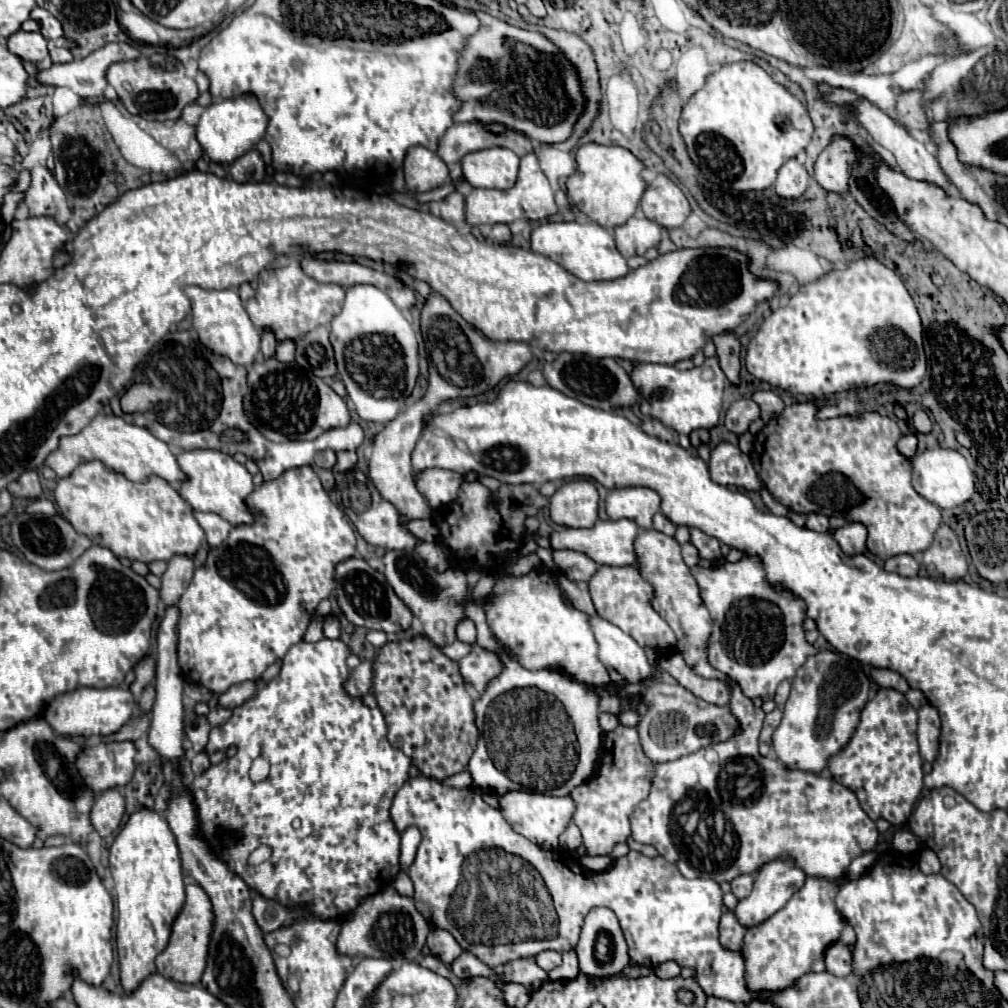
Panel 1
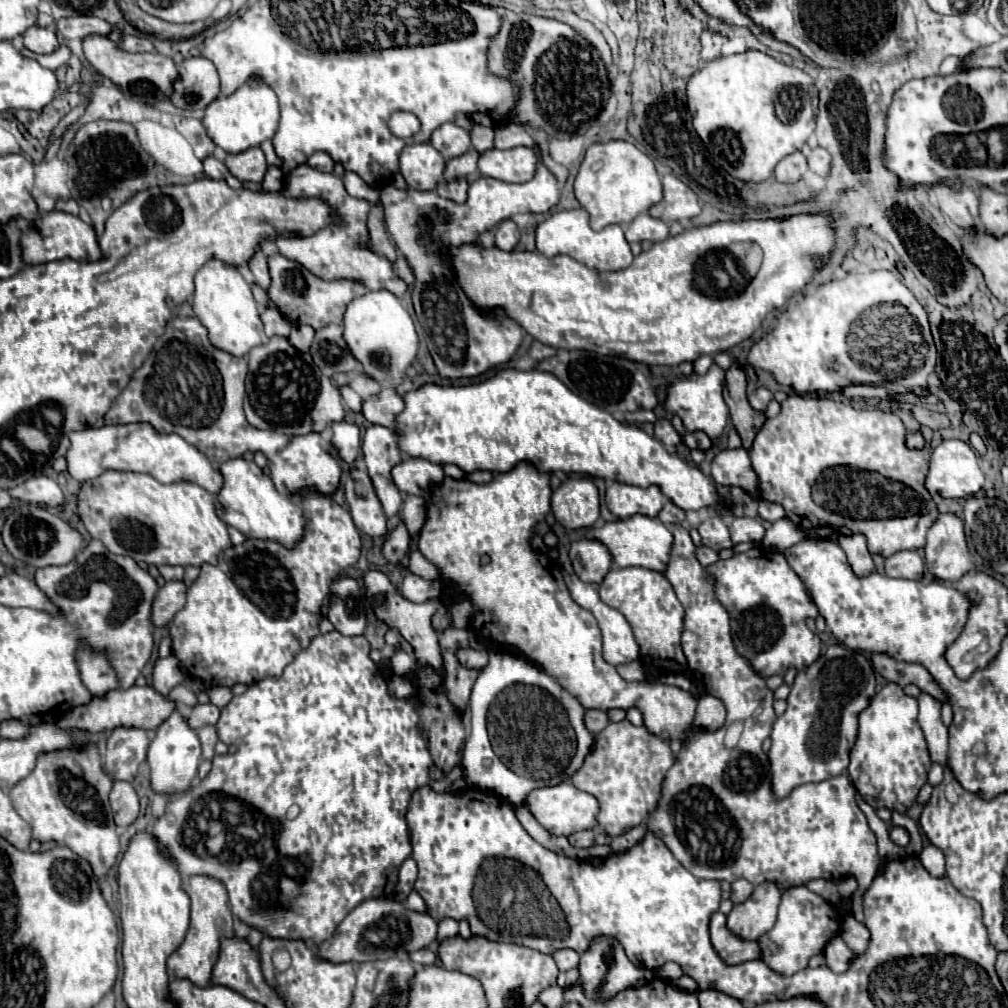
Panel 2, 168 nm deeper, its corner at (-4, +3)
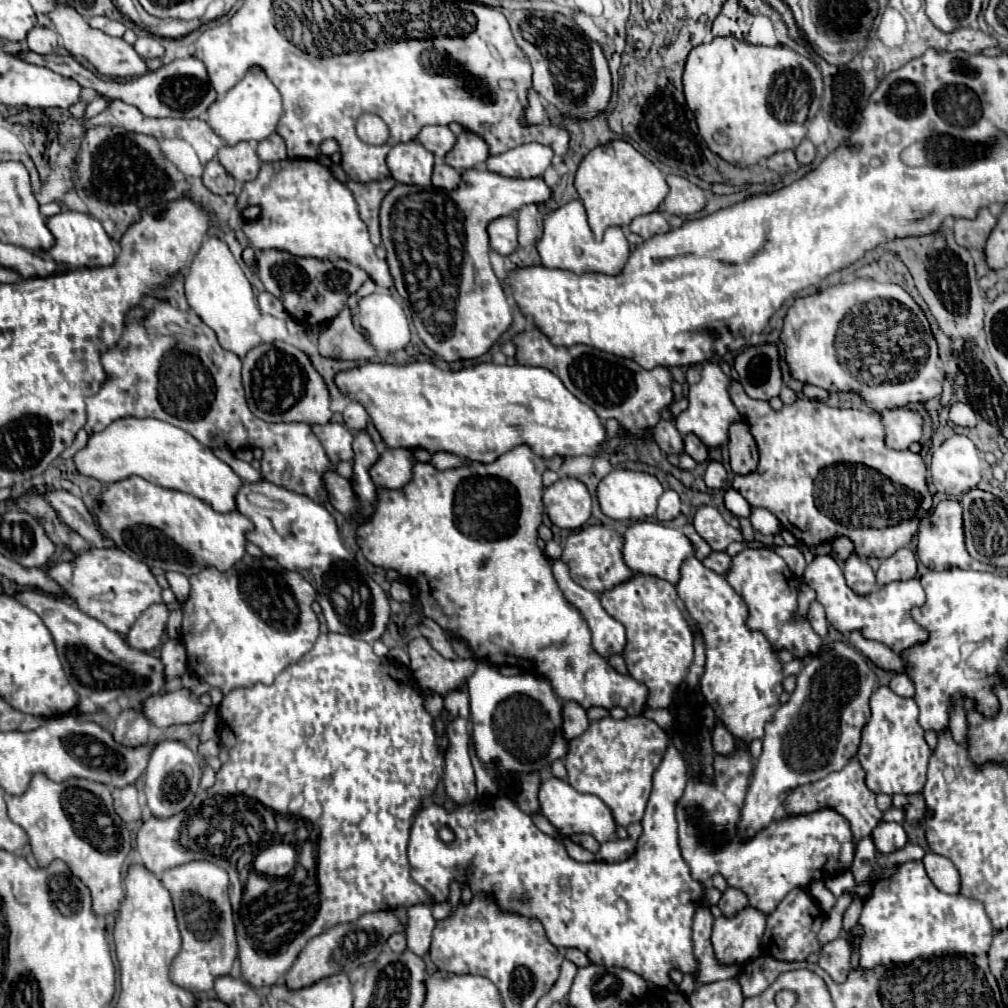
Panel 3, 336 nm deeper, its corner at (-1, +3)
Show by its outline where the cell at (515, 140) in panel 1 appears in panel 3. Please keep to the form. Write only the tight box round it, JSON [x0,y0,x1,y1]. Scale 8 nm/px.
[417,125,455,159]

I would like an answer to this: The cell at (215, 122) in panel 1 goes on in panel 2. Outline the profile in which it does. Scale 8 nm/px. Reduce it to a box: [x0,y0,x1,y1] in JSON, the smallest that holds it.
[202,79,280,153]

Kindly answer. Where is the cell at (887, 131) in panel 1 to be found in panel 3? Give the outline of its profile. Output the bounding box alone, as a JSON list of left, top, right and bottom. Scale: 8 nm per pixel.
[955,209,997,251]

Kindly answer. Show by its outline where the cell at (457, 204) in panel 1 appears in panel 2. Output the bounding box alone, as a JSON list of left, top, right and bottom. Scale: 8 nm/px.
[438,179,468,203]

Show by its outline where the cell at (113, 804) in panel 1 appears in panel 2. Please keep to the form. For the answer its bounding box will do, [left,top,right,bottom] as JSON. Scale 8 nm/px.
[110,781,138,827]

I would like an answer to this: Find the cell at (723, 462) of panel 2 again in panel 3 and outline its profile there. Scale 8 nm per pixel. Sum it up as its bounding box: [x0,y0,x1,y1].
[705,461,727,489]

